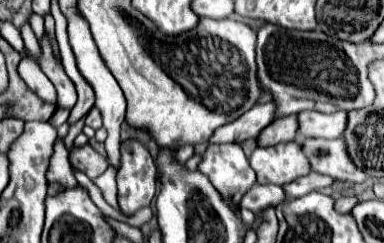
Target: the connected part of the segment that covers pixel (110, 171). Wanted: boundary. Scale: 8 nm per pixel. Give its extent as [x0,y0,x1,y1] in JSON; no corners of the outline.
[93,166,120,210]

